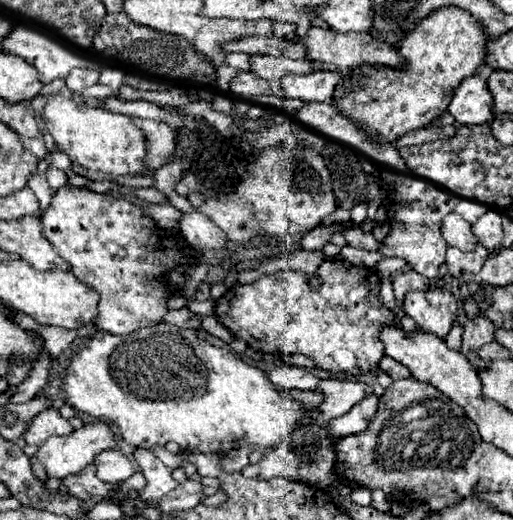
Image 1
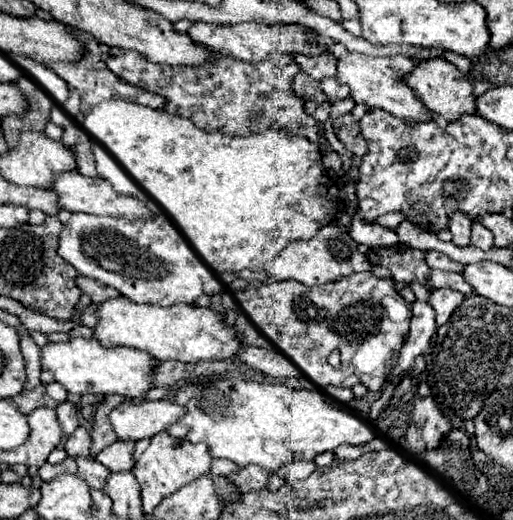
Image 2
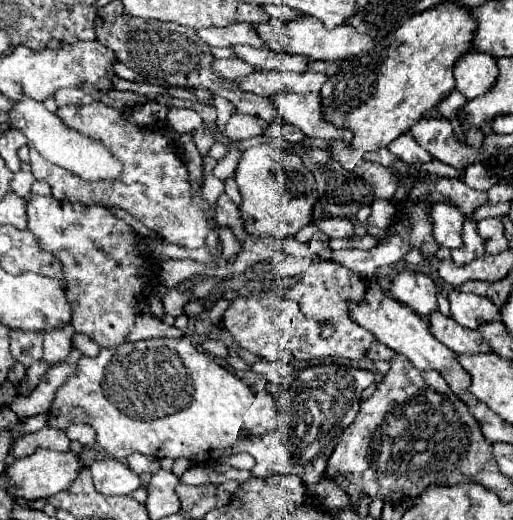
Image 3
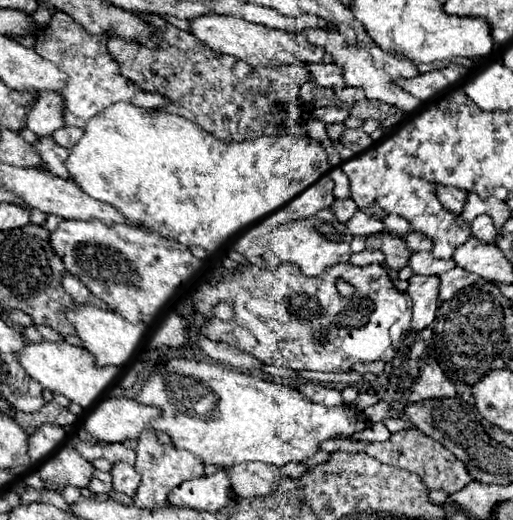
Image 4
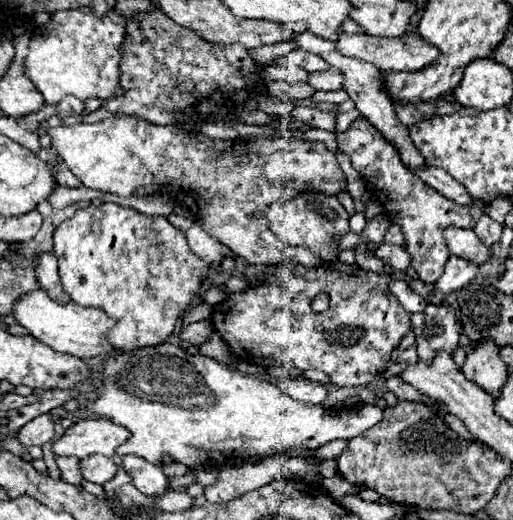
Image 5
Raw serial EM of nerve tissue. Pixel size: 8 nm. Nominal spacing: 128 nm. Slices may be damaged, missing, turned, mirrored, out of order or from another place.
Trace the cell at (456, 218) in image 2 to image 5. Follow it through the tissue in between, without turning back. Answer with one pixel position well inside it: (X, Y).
(363, 83)

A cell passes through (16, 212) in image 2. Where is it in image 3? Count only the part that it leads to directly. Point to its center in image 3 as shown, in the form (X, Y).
(11, 210)

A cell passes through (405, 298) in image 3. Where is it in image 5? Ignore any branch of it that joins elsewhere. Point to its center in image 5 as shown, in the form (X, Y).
(438, 327)

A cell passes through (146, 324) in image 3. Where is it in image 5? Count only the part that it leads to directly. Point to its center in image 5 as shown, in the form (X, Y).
(197, 333)

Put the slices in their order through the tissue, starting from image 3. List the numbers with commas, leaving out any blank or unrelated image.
3, 1, 5, 4, 2

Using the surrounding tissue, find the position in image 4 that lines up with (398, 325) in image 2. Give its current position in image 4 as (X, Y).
(395, 312)

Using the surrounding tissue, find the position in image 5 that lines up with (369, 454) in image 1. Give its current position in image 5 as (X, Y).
(363, 456)

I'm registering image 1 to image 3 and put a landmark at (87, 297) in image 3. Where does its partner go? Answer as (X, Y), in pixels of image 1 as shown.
(93, 281)

